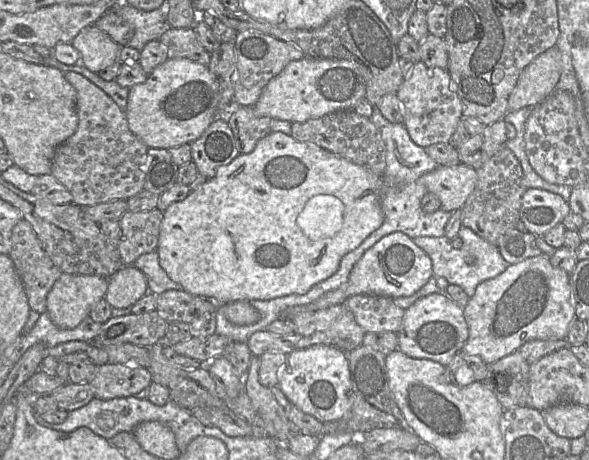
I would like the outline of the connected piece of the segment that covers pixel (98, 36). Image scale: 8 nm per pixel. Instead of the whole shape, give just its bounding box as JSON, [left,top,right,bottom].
[71,24,121,73]

